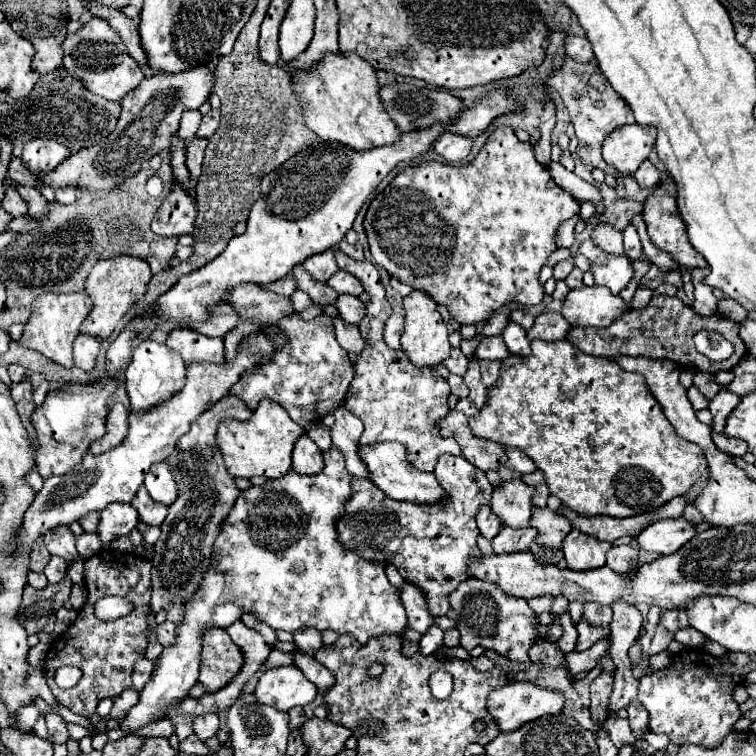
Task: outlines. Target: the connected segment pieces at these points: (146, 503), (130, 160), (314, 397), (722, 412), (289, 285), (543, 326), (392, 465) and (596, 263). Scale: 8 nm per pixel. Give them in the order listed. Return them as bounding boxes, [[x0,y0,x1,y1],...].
[[131,487,167,527],[7,65,213,189],[231,313,353,429],[709,389,741,431],[263,275,297,297],[527,313,569,341],[359,443,447,505],[579,239,633,295]]

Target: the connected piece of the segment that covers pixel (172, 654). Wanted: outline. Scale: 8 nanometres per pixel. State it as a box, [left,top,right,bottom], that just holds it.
[121,447,407,733]

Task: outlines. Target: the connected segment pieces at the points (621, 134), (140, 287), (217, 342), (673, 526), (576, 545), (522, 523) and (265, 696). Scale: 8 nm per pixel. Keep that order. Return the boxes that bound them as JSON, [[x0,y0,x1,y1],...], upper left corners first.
[[603,123,655,175],[79,255,151,341],[165,327,225,363],[637,517,697,555],[563,531,613,571],[489,479,533,529],[255,667,317,711]]

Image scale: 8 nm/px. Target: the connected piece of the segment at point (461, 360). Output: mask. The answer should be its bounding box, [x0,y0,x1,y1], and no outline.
[443,349,469,377]

